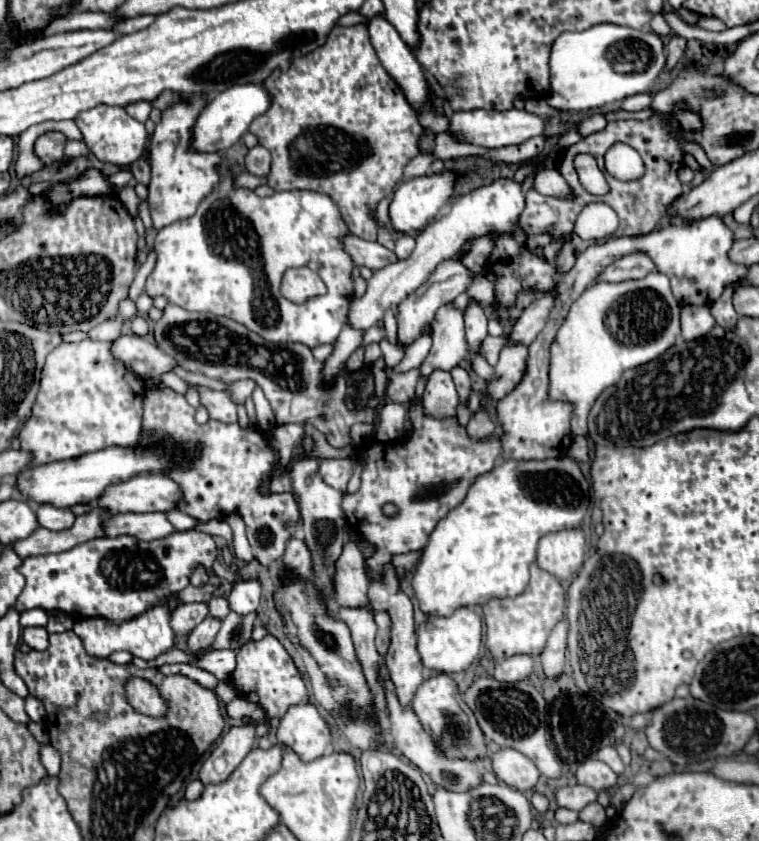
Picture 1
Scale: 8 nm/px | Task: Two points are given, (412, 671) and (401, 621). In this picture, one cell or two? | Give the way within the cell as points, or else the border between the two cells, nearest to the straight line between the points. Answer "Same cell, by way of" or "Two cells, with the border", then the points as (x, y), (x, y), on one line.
Same cell, by way of (403, 647)

